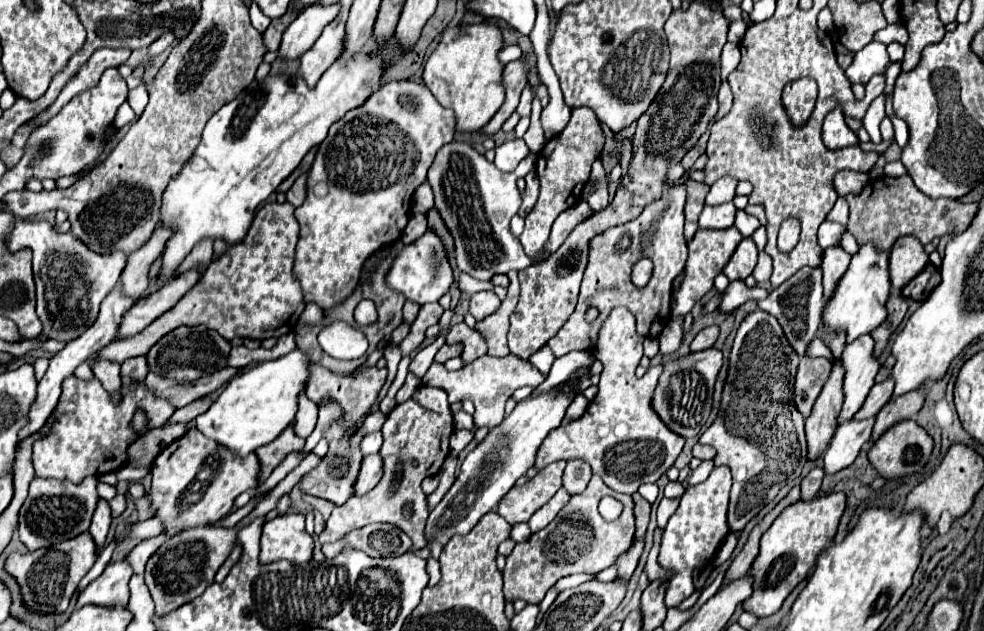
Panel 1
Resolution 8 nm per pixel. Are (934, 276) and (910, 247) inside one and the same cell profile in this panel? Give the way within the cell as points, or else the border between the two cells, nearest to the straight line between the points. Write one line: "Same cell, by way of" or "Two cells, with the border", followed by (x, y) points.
Two cells, with the border (900, 292), (902, 287), (905, 287), (912, 279), (915, 279), (916, 275), (919, 275), (929, 264)

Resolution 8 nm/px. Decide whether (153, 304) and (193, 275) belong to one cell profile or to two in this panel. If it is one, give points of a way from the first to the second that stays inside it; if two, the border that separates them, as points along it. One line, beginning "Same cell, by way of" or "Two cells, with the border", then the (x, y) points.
Same cell, by way of (175, 288)

